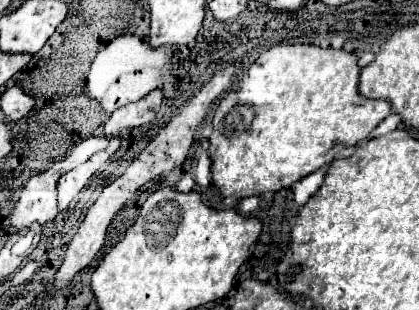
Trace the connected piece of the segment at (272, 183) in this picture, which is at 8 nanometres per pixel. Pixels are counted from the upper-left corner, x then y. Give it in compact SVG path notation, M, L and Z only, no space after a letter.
M274 44L266 50L250 66L238 88L222 98L212 120L214 132L210 136L208 152L212 158L212 184L218 186L218 192L224 198L246 198L268 190L276 192L280 186L288 188L314 170L330 164L344 148L352 148L364 140L388 114L392 114L392 110L388 100L360 96L358 80L358 56L354 52L346 52L344 48L334 50L330 46L320 48L314 44Z

